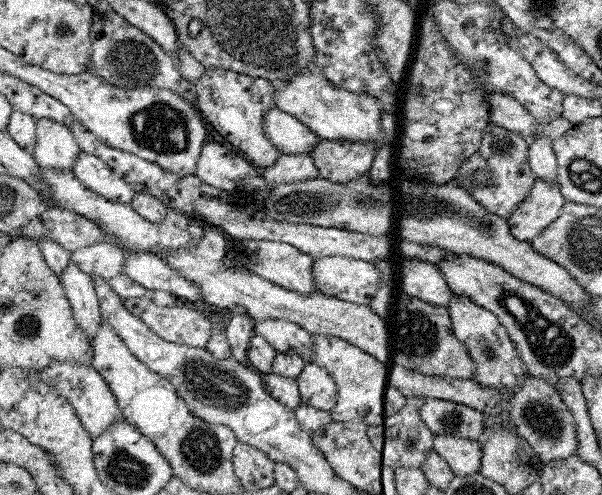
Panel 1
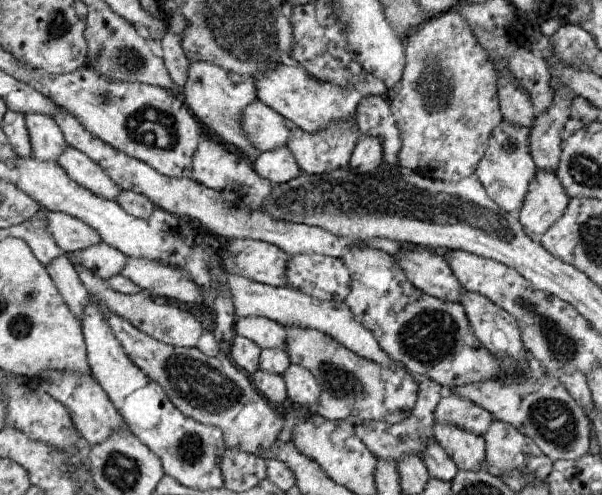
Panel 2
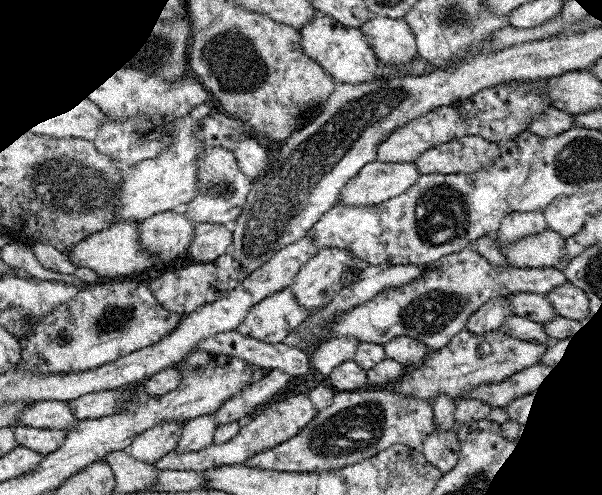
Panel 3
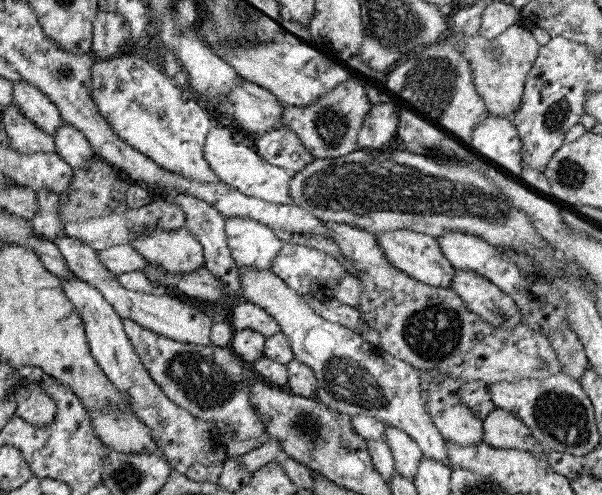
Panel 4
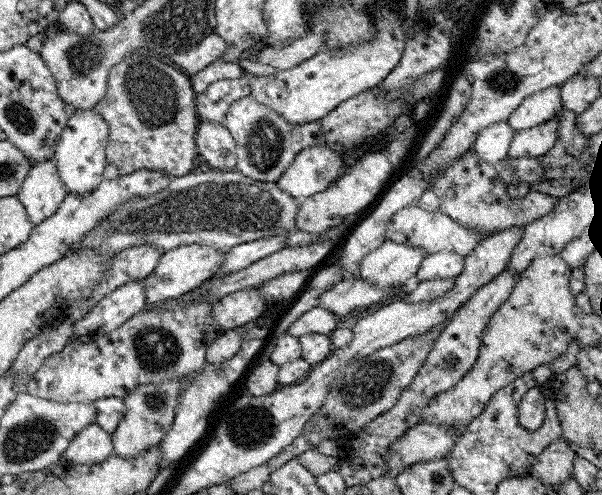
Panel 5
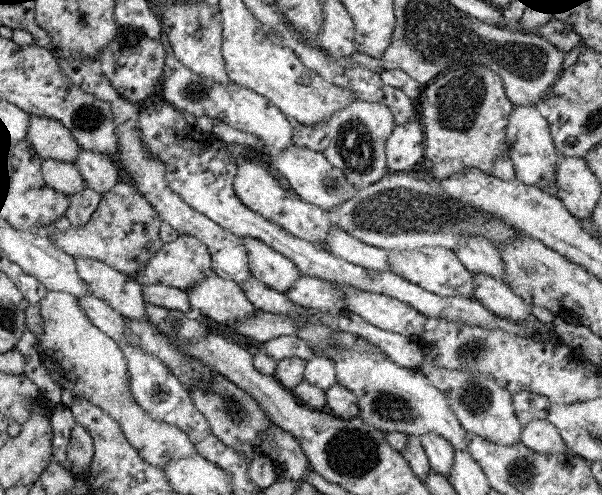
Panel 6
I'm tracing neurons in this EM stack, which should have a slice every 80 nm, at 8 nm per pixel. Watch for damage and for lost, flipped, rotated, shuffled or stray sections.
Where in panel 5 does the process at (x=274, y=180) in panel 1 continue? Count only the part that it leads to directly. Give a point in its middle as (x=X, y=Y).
(x=311, y=171)

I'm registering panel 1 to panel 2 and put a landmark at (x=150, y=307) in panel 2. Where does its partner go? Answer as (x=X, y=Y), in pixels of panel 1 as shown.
(x=161, y=308)

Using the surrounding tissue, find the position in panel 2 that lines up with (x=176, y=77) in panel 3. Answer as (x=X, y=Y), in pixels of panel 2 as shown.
(x=390, y=40)

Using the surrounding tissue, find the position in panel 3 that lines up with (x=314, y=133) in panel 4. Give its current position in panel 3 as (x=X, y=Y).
(x=212, y=205)

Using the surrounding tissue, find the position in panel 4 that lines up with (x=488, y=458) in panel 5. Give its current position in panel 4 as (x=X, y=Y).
(x=77, y=456)

